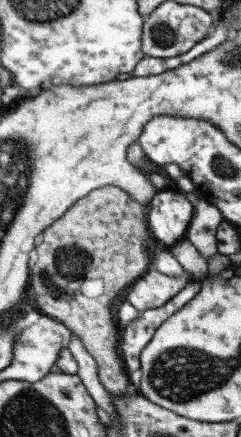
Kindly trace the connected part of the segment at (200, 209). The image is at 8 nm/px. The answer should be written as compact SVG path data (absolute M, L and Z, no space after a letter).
M204 200L194 202L193 216L186 228L184 239L206 260L217 253L214 233L222 220L221 213L213 205Z

